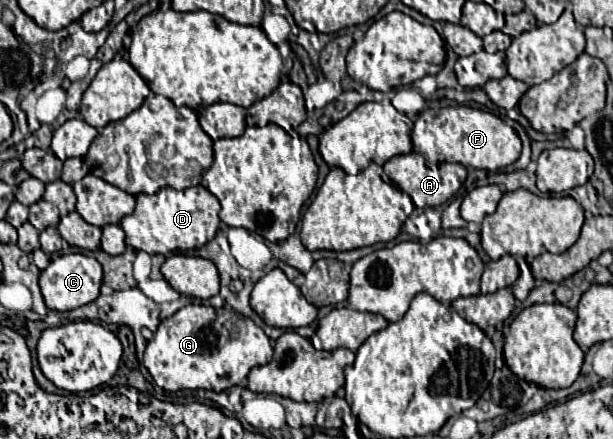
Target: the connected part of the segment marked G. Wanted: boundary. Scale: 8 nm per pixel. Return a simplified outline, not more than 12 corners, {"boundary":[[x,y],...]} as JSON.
{"boundary":[[188,304],[144,366],[164,390],[224,392],[272,360],[260,326]]}

